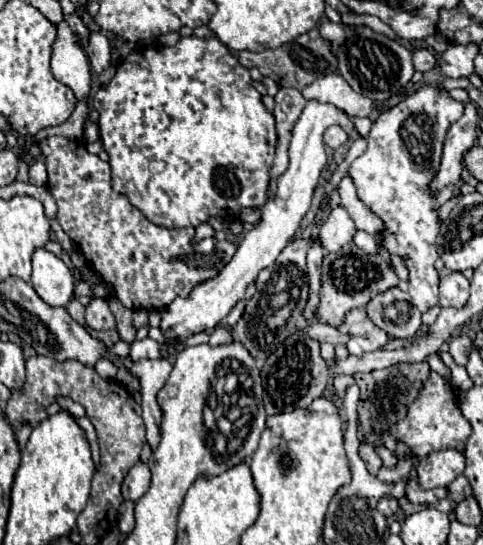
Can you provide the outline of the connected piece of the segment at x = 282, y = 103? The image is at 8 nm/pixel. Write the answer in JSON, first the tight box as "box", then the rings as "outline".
{"box":[270,87,306,197],"outline":[[[280,87],[274,101],[276,101],[274,117],[276,117],[276,131],[278,131],[278,149],[276,149],[276,159],[270,171],[272,175],[270,197],[276,189],[276,177],[284,173],[284,169],[288,167],[288,143],[292,137],[292,127],[306,105],[306,99],[300,95],[298,89],[284,89],[284,87]]]}

